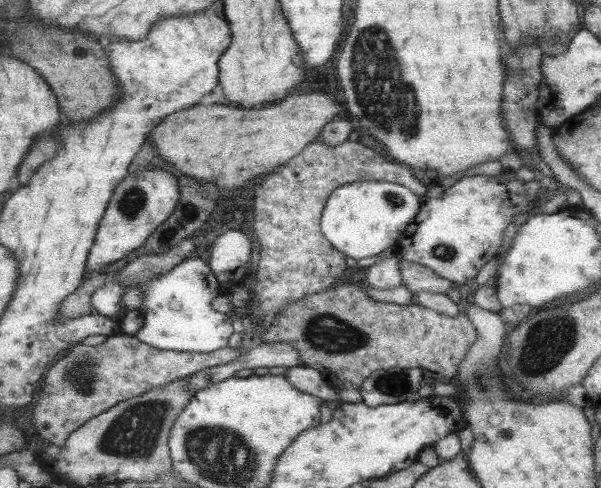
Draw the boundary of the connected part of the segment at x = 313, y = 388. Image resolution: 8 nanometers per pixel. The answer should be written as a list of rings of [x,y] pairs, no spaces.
[[[300,365],[292,367],[284,374],[290,383],[294,384],[300,391],[308,392],[310,395],[318,396],[323,401],[335,401],[337,391],[335,387],[322,378],[322,373],[312,367]]]

